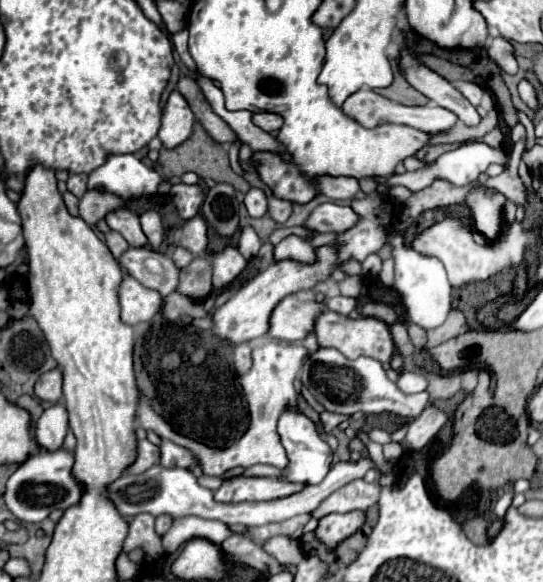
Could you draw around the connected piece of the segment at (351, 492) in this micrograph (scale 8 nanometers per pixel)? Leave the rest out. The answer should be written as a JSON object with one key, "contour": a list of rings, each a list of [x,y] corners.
{"contour":[[[365,480],[349,482],[347,486],[335,490],[331,496],[327,496],[319,504],[319,508],[315,510],[313,516],[323,518],[333,512],[345,514],[345,512],[353,512],[353,510],[367,510],[373,504],[377,504],[379,492],[381,492],[381,486],[377,482],[373,482],[373,484],[369,484]]]}

